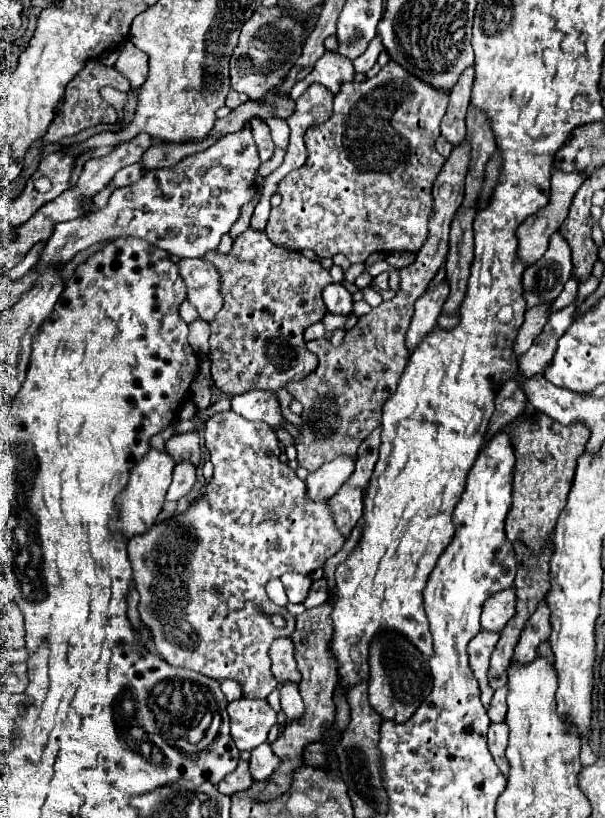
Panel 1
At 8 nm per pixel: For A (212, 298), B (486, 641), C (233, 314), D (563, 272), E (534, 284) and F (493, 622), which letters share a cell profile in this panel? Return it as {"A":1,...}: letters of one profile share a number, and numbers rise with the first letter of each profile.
{"A":1,"B":2,"C":3,"D":4,"E":4,"F":5}

